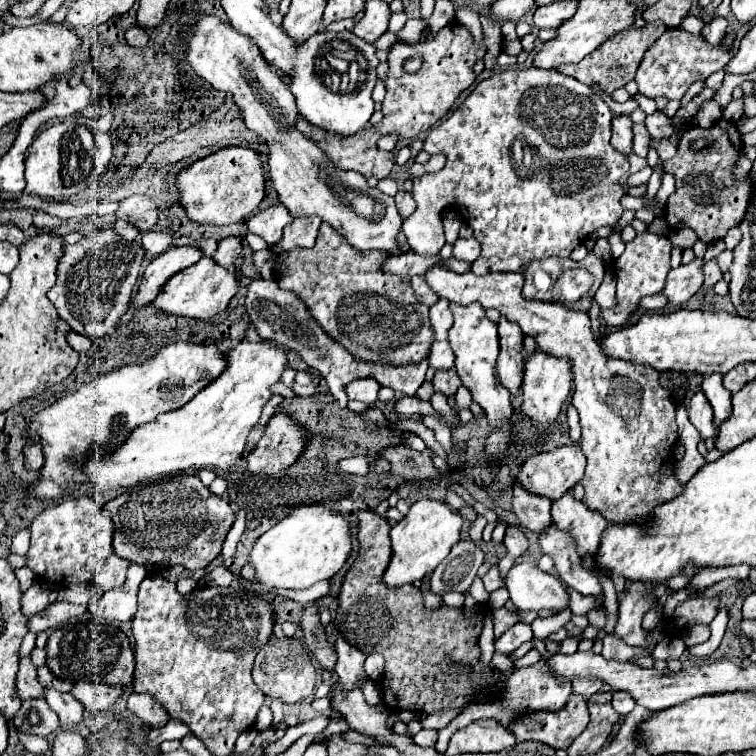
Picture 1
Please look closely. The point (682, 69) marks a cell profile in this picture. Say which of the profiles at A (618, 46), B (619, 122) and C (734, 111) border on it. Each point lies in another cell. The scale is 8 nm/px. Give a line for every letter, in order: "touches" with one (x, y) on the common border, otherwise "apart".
A: touches (646, 51)
B: apart
C: apart

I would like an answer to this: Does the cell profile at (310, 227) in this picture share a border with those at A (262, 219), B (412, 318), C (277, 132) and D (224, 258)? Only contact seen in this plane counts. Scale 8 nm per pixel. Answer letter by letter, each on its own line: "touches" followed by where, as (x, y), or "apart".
A: touches (282, 233)
B: touches (304, 247)
C: touches (310, 216)
D: apart

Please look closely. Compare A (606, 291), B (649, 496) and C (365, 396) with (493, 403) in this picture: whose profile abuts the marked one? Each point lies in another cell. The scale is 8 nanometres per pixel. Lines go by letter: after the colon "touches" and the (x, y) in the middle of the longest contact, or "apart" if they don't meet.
A: apart
B: touches (469, 304)
C: apart

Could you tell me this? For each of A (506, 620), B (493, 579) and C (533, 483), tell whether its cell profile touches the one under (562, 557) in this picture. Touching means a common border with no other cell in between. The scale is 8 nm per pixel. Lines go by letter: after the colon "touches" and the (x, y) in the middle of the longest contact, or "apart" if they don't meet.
A: apart
B: apart
C: apart

